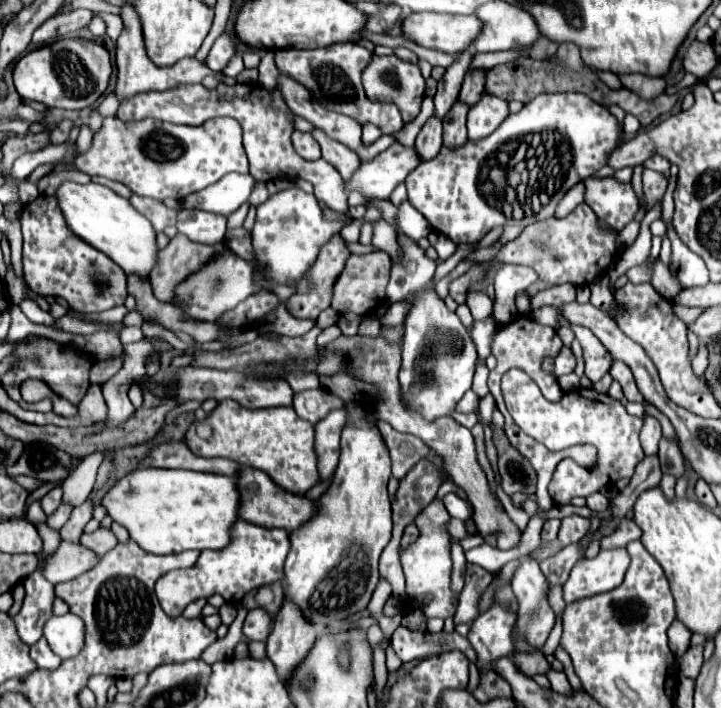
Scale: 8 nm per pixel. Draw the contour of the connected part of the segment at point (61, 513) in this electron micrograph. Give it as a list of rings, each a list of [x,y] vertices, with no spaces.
[[[60,503],[60,507],[56,509],[56,513],[48,517],[48,521],[46,521],[46,523],[48,523],[48,527],[52,527],[52,529],[56,529],[56,531],[58,531],[58,529],[68,521],[70,513],[72,513],[72,507],[68,507],[68,505]]]

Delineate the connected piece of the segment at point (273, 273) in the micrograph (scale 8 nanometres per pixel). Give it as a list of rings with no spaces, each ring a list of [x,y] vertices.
[[[290,187],[270,195],[262,205],[258,205],[256,223],[252,229],[252,245],[258,265],[278,283],[294,283],[304,275],[304,271],[308,271],[310,263],[314,263],[320,245],[324,245],[340,227],[342,223],[330,223],[322,217],[322,209],[312,193]]]

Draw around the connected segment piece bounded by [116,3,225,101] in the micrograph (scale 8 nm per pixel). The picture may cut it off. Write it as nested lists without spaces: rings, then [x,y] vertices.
[[[126,3],[124,7],[120,7],[120,17],[124,23],[124,29],[118,37],[118,45],[116,45],[116,67],[118,67],[118,81],[116,81],[116,93],[118,99],[124,101],[136,93],[144,93],[144,91],[164,91],[170,87],[176,87],[180,83],[200,83],[204,77],[214,75],[218,79],[218,83],[224,83],[225,75],[223,72],[214,72],[204,63],[200,63],[196,57],[185,57],[180,59],[180,63],[172,65],[172,67],[156,67],[144,49],[144,39],[142,39],[142,23],[140,23],[140,15],[134,9],[132,3]]]

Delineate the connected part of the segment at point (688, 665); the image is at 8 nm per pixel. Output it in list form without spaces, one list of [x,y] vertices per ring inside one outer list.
[[[702,645],[698,647],[690,647],[680,659],[678,659],[678,673],[682,677],[690,677],[696,679],[702,667]]]

